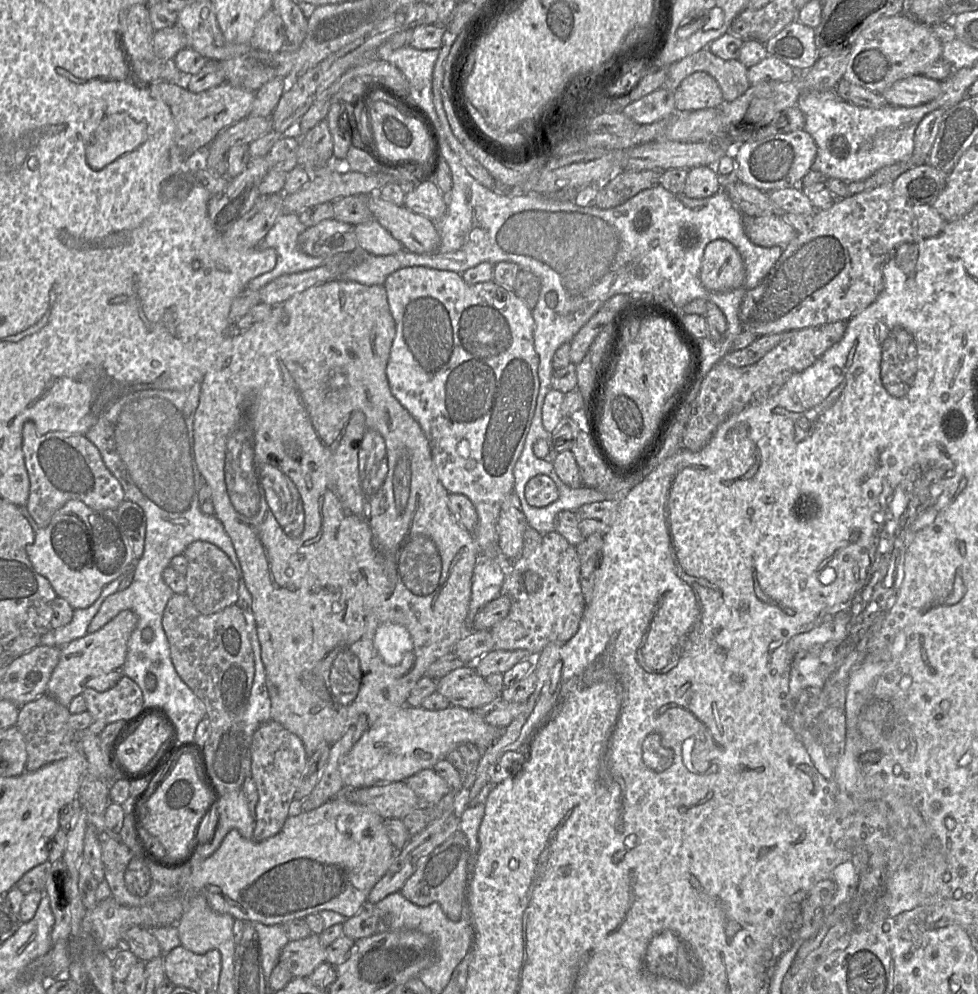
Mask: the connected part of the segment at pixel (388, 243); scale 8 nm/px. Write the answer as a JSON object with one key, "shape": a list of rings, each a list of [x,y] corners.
{"shape":[[[374,217],[355,225],[358,247],[377,256],[392,255],[400,251],[402,244]]]}

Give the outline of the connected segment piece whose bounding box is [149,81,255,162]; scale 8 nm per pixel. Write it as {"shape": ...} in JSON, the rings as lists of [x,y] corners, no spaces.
{"shape":[[[157,81],[149,88],[167,103],[175,120],[175,137],[170,149],[172,162],[184,162],[198,150],[205,150],[220,130],[249,115],[255,99],[255,92],[226,82],[199,93],[191,92],[185,82]]]}

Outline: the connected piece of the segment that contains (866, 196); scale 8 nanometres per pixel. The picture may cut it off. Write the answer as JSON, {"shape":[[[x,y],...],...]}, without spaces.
{"shape":[[[892,185],[881,186],[837,200],[830,208],[817,211],[814,217],[813,227],[806,232],[799,233],[793,241],[785,246],[783,253],[772,267],[769,274],[755,288],[746,292],[739,308],[739,319],[742,329],[748,330],[757,336],[765,336],[808,327],[821,326],[836,321],[849,321],[853,316],[859,314],[871,305],[877,298],[883,287],[884,265],[900,244],[937,236],[944,230],[948,223],[949,221],[941,216],[934,207],[929,204],[911,202],[907,198],[895,193]]]}

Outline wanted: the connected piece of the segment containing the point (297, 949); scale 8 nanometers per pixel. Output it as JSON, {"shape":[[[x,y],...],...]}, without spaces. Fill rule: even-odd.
{"shape":[[[310,933],[307,937],[289,940],[282,948],[280,957],[287,963],[292,977],[308,978],[325,960],[325,947],[318,934]]]}

